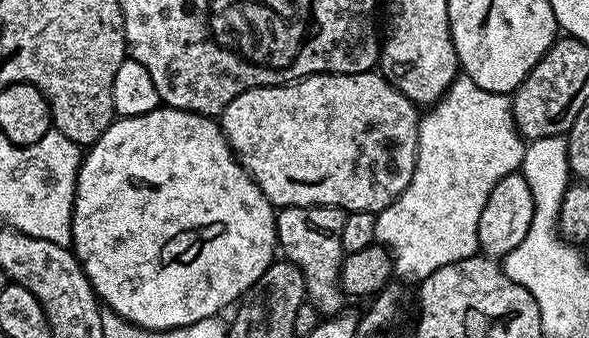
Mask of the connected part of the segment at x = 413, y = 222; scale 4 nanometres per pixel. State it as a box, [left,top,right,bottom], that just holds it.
[375,74,526,282]

